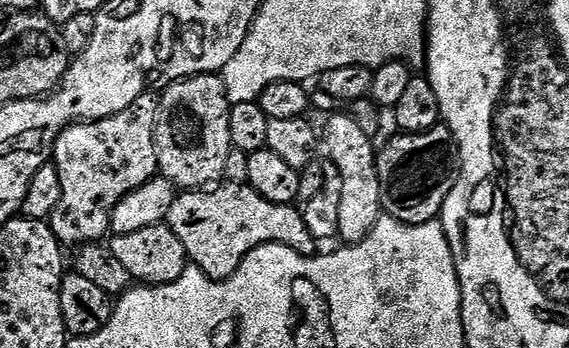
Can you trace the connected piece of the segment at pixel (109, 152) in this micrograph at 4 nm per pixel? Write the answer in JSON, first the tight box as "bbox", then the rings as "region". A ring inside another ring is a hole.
{"bbox":[50,92,157,248],"region":[[[145,92],[122,112],[94,122],[74,122],[57,136],[50,158],[58,172],[60,195],[50,225],[65,247],[79,248],[86,242],[100,242],[103,234],[109,233],[116,205],[131,190],[157,177],[154,144],[157,101],[155,93]]]}

